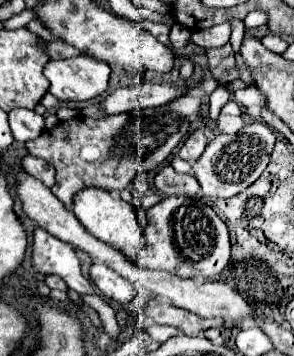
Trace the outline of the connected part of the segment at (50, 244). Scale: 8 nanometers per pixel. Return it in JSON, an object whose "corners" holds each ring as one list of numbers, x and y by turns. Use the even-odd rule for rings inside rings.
{"corners":[[35,229,35,243,33,243,33,265,39,273,55,273,65,279,69,289,77,291,79,295,93,295,95,289,87,277,81,275,81,265,75,255,75,249,69,243,51,237,43,229]]}

